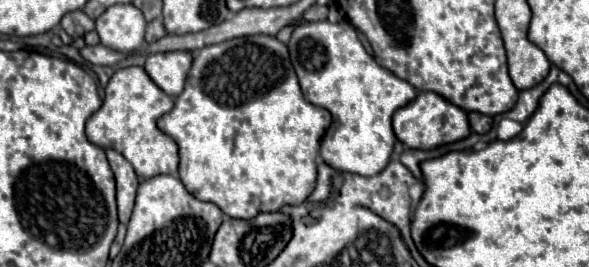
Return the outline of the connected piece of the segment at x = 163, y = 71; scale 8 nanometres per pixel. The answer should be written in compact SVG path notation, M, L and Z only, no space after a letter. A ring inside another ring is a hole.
M158 52L146 58L144 70L148 76L170 96L178 96L184 90L188 68L192 66L192 52Z

